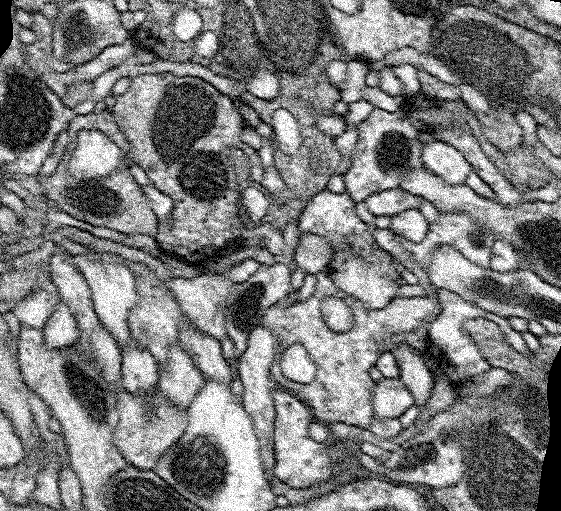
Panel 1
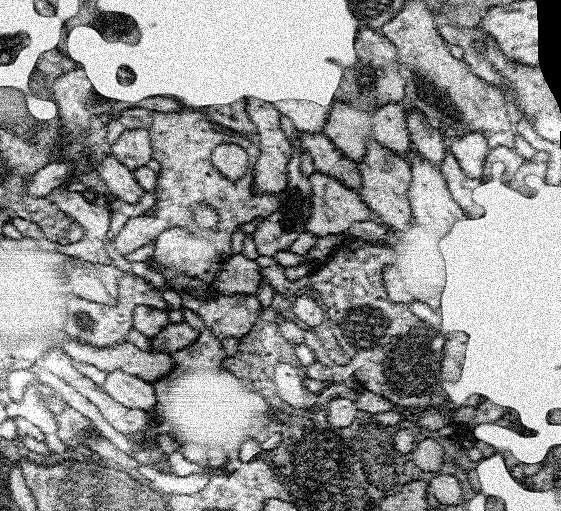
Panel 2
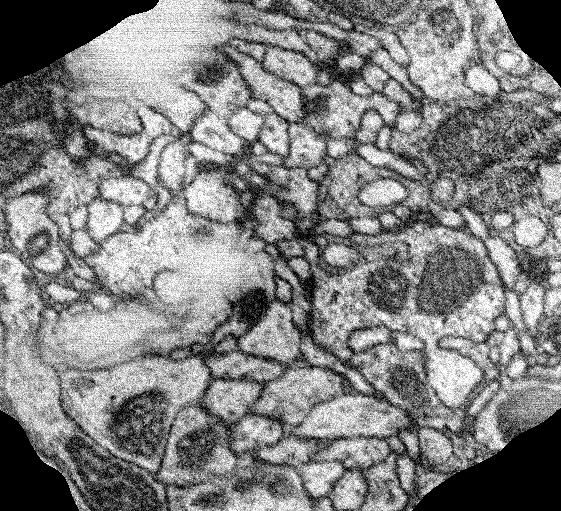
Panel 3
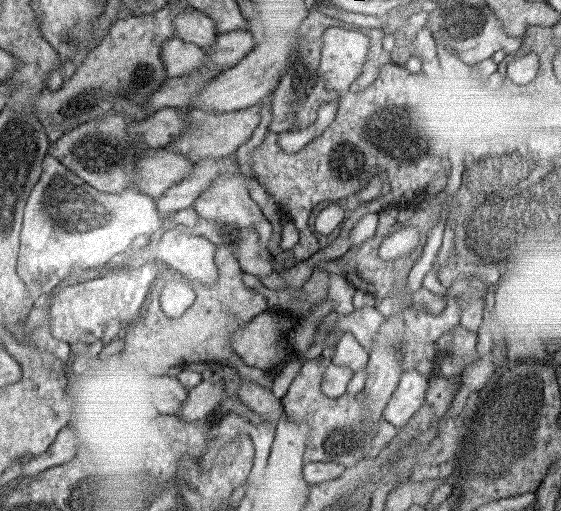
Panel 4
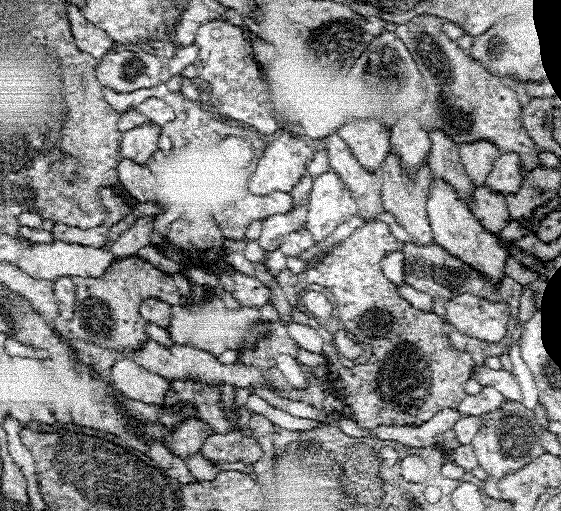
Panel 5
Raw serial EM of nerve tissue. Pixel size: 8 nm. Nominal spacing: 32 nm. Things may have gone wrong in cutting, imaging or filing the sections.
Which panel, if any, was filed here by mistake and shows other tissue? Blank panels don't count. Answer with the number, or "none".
none

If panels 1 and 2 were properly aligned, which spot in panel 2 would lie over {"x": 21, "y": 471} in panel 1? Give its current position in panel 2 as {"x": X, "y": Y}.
{"x": 482, "y": 1}

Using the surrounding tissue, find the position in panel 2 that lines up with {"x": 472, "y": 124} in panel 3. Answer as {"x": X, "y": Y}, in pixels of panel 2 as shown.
{"x": 310, "y": 479}

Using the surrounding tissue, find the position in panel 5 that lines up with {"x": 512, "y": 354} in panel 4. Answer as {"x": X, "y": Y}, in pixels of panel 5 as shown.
{"x": 181, "y": 487}

